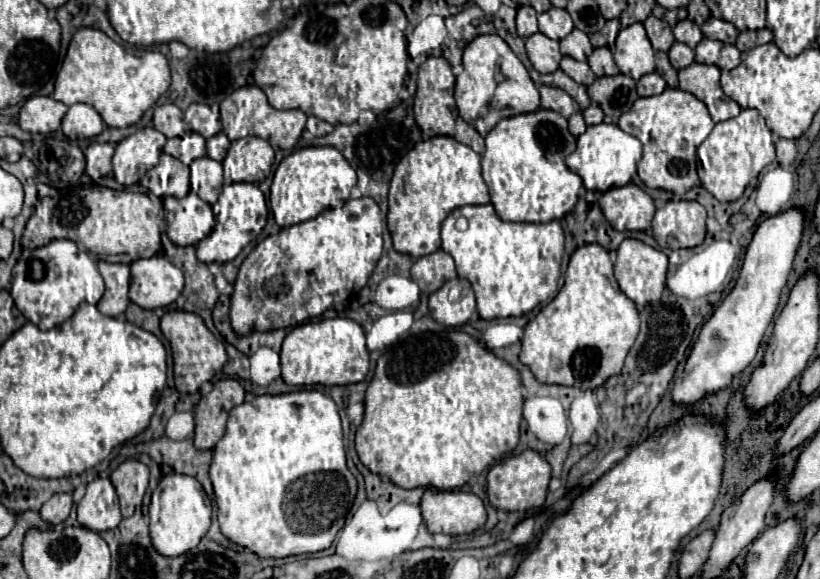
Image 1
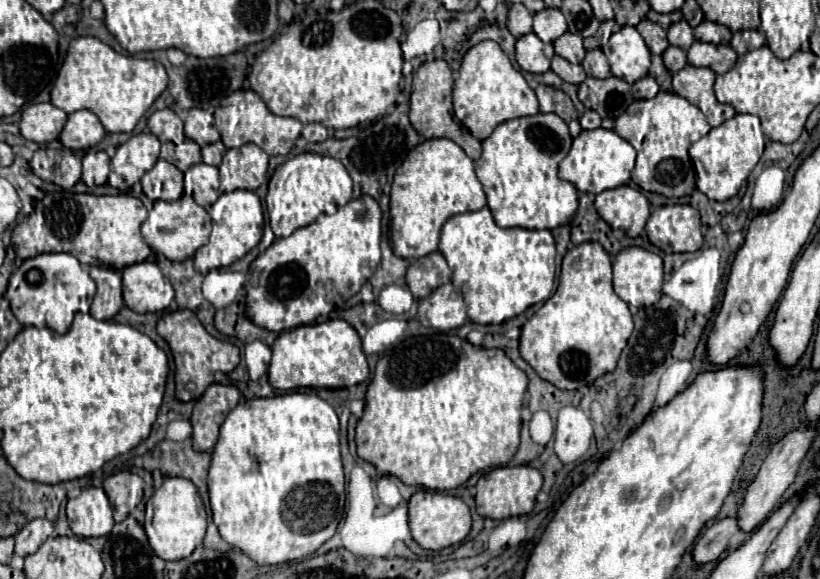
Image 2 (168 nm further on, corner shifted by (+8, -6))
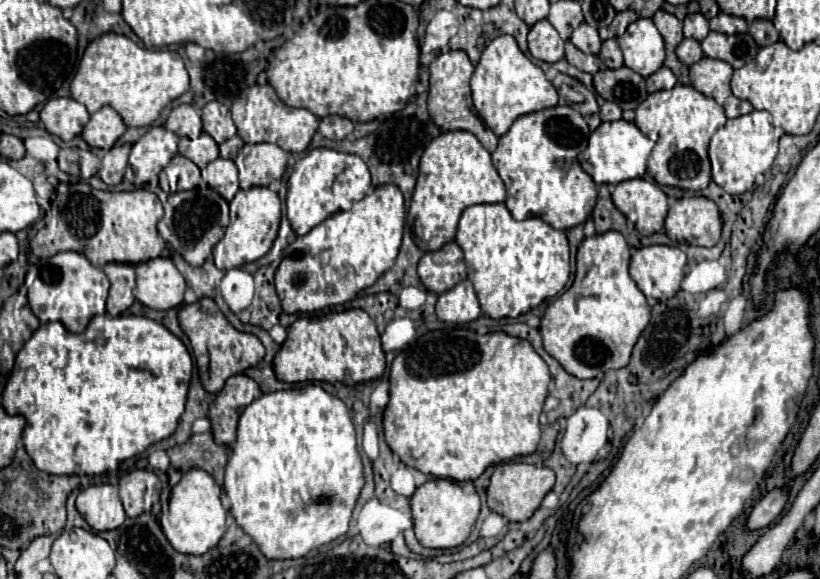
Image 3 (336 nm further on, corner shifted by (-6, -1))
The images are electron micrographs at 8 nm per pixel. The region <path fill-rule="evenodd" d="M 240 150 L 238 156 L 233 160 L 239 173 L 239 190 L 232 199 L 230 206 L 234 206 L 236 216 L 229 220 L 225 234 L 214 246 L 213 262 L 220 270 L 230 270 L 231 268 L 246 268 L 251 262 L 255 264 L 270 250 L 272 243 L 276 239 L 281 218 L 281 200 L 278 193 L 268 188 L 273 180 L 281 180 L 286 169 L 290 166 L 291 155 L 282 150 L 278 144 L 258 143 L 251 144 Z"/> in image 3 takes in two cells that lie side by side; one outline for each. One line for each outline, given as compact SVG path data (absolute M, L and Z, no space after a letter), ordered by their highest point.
M251 144L240 150L233 160L239 173L239 189L248 190L253 186L268 187L273 180L281 180L290 166L291 155L282 150L278 144Z
M253 186L248 190L239 189L231 200L230 206L234 206L236 216L229 220L225 234L214 246L213 262L220 270L230 270L231 268L246 268L251 262L255 264L270 250L272 243L276 239L281 218L281 200L278 193L265 186Z

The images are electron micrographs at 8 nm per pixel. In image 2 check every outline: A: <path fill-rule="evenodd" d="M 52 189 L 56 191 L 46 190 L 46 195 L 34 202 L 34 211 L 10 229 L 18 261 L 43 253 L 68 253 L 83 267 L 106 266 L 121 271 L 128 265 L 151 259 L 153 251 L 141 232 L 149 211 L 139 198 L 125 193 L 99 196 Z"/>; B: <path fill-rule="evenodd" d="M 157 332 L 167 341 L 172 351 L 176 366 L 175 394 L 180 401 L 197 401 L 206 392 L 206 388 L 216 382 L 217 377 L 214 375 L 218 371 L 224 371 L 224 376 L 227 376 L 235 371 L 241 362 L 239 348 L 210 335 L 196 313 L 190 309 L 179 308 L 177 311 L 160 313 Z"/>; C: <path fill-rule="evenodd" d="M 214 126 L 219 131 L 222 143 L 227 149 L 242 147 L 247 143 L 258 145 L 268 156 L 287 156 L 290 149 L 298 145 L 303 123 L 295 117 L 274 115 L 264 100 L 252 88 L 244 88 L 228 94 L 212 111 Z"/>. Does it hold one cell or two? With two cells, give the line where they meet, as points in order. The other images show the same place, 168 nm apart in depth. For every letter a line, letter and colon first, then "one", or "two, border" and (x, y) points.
A: one
B: one
C: one

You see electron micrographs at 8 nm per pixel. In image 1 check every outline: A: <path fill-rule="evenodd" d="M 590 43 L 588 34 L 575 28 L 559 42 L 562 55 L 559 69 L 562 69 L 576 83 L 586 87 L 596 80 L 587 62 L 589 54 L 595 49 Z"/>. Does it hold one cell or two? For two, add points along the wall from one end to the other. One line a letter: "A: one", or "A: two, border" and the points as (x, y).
A: two, border (562, 56), (567, 55), (586, 62)

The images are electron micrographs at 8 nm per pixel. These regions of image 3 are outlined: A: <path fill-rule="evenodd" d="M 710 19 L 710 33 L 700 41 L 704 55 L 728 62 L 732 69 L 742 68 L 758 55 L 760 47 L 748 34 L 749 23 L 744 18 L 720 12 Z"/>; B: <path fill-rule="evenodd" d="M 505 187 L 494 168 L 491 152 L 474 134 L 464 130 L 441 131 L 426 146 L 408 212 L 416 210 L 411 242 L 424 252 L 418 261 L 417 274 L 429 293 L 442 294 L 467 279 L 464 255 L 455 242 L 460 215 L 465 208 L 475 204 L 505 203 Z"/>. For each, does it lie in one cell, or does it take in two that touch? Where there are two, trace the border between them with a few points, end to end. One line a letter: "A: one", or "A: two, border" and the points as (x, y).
A: two, border (710, 31), (728, 34), (746, 33)
B: two, border (454, 241), (452, 240), (438, 249), (424, 253)

